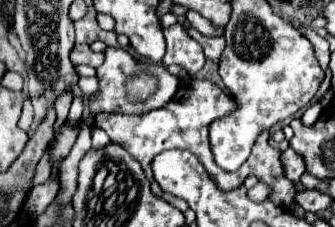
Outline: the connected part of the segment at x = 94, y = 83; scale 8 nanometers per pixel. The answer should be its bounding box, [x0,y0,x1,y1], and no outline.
[78,77,98,97]

